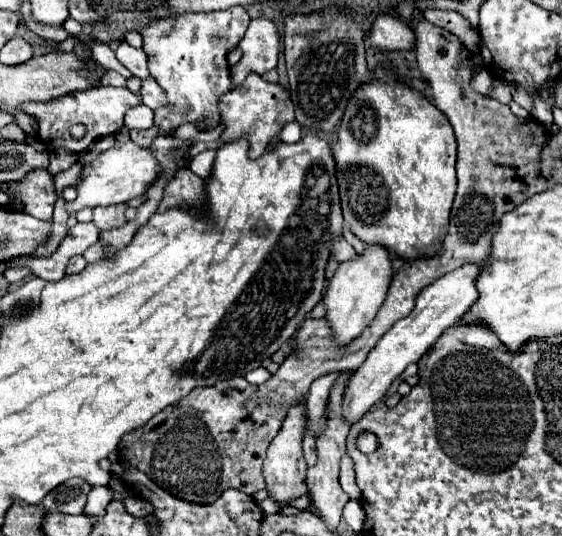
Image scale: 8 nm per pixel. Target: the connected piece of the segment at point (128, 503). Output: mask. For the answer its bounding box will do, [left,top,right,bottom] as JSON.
[125,496,153,518]

